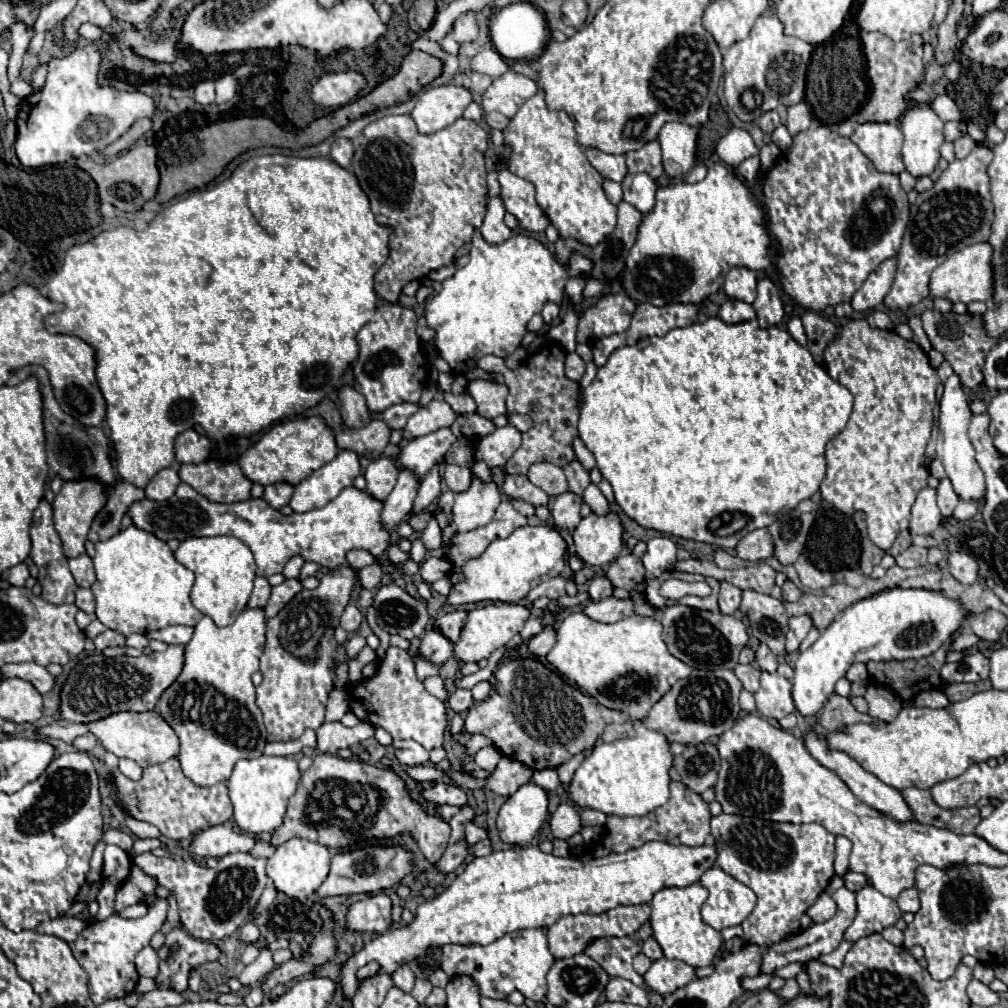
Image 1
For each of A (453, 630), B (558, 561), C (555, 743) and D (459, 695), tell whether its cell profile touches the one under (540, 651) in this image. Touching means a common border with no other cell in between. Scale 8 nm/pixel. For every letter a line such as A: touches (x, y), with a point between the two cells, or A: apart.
A: apart
B: apart
C: touches (536, 657)
D: apart

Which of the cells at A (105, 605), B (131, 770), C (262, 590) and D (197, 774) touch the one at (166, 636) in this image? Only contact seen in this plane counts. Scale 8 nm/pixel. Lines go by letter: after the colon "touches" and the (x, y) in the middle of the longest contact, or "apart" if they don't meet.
A: touches (170, 625)
B: apart
C: apart
D: touches (191, 637)

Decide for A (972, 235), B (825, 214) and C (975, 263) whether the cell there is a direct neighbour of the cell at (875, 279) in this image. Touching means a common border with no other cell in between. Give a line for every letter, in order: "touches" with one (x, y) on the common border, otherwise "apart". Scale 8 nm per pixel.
A: touches (893, 280)
B: touches (868, 276)
C: apart

